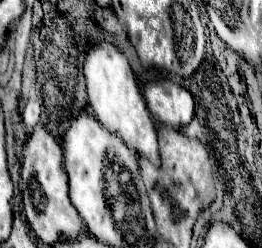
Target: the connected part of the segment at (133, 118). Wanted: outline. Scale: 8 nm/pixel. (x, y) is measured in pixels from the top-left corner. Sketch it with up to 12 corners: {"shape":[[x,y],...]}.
{"shape":[[94,45],[88,105],[138,157],[160,165],[156,125],[124,53]]}

